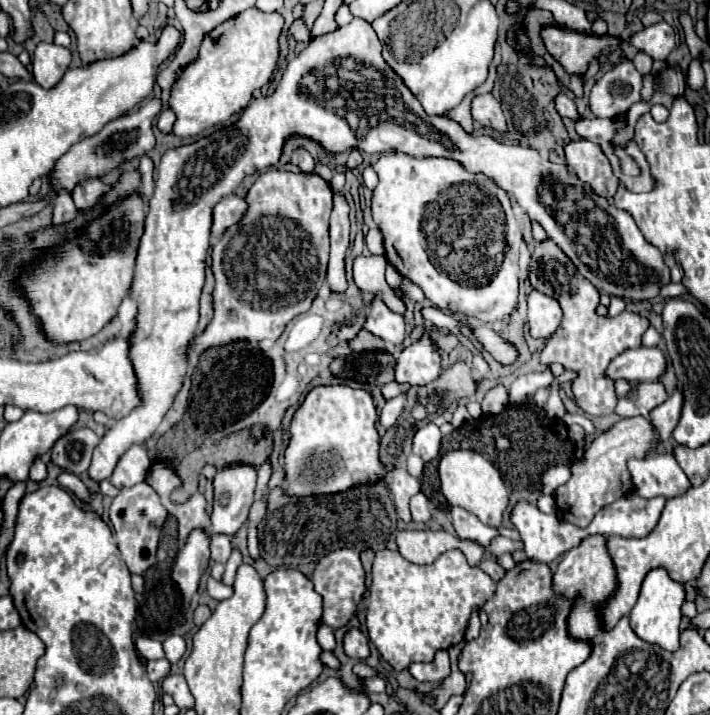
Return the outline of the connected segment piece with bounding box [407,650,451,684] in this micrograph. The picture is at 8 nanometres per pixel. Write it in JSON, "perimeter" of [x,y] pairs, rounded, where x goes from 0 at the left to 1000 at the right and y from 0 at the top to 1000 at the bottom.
{"perimeter":[[[618,909],[610,920],[610,926],[604,929],[579,929],[573,934],[579,940],[579,945],[590,954],[621,954],[624,948],[630,948],[635,943],[635,934],[632,934],[632,917],[630,917],[630,909]]]}

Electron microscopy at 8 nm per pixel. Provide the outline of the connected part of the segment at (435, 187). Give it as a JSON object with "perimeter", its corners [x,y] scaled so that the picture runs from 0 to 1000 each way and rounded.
{"perimeter":[[[554,213],[554,215],[539,215],[525,229],[525,238],[534,246],[534,257],[525,266],[525,305],[534,313],[534,319],[539,324],[539,333],[542,333],[542,358],[559,375],[559,380],[568,383],[570,389],[576,389],[579,394],[585,394],[596,406],[599,417],[607,420],[621,434],[632,434],[638,439],[658,442],[658,445],[672,445],[683,453],[706,450],[708,445],[714,445],[731,428],[731,422],[728,422],[728,414],[731,414],[731,355],[734,355],[734,347],[737,347],[737,327],[734,327],[728,305],[720,294],[720,283],[717,283],[714,269],[706,266],[683,243],[663,243],[652,235],[652,229],[646,229],[644,224],[635,224],[635,221],[610,221],[610,218],[585,221],[585,218],[576,218],[576,215]]]}

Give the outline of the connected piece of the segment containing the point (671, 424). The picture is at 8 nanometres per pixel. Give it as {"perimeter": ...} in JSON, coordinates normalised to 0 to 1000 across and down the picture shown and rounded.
{"perimeter":[[[951,545],[948,554],[942,554],[931,568],[920,571],[914,579],[914,590],[920,593],[928,610],[928,618],[937,618],[945,613],[956,582],[959,582],[959,545]]]}

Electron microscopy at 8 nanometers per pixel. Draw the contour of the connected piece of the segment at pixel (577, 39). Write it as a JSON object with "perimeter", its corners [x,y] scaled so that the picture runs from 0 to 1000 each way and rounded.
{"perimeter":[[[787,36],[768,39],[762,50],[770,70],[801,103],[821,103],[835,81],[844,81],[849,73],[861,73],[872,59],[863,50],[827,50]]]}

